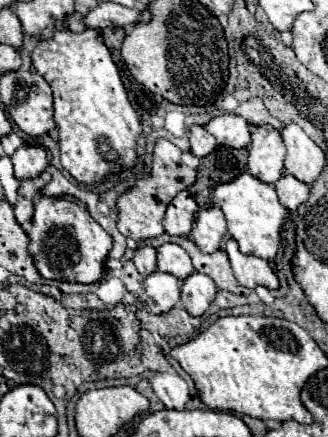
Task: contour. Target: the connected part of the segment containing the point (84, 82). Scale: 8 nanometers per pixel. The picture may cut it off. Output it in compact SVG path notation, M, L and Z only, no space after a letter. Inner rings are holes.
M71 30L55 32L51 40L37 42L33 50L33 66L37 74L49 82L53 90L55 124L61 144L61 166L65 172L69 172L81 184L97 186L109 174L119 174L121 170L129 170L137 164L135 146L143 128L137 112L129 102L127 90L119 76L119 68L111 60L111 54L103 44L103 36L99 34L99 30L85 30L81 34L73 34Z

